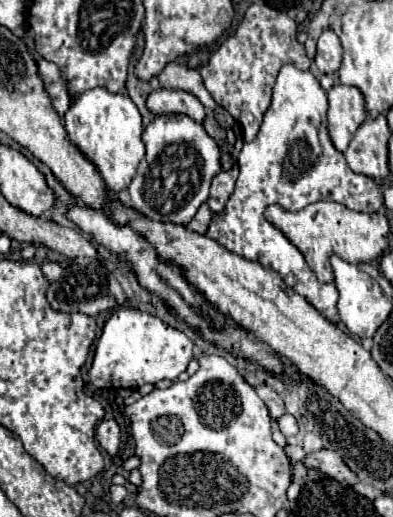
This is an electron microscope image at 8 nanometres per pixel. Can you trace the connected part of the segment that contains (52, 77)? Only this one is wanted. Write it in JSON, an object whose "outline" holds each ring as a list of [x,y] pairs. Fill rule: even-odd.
{"outline":[[[38,60],[38,74],[44,82],[44,88],[52,100],[52,106],[54,110],[58,112],[58,116],[62,118],[66,114],[66,110],[70,108],[70,94],[66,92],[66,86],[62,84],[62,76],[58,72],[58,66],[56,64],[50,64],[48,60]]]}

